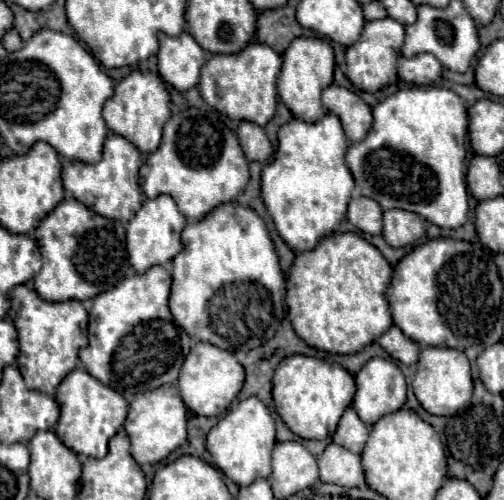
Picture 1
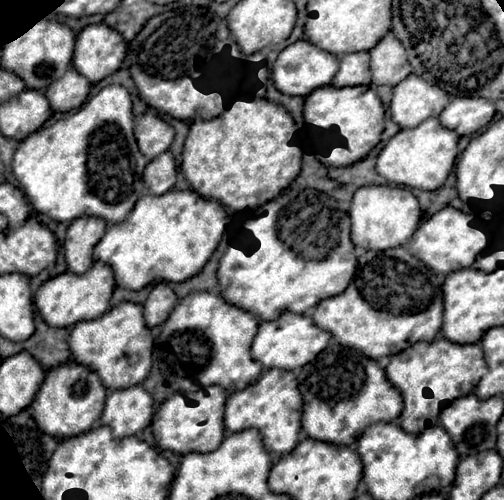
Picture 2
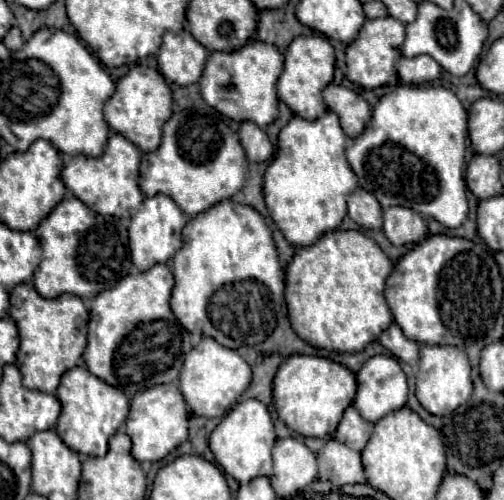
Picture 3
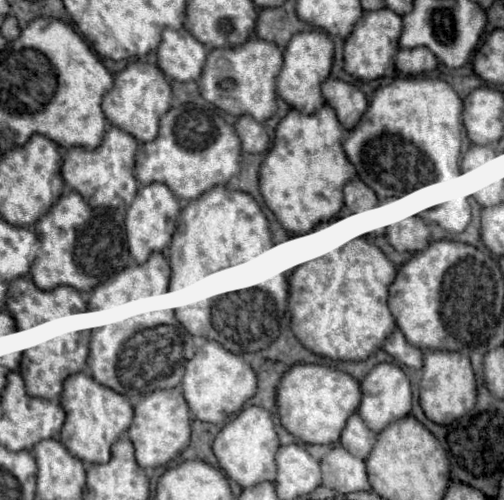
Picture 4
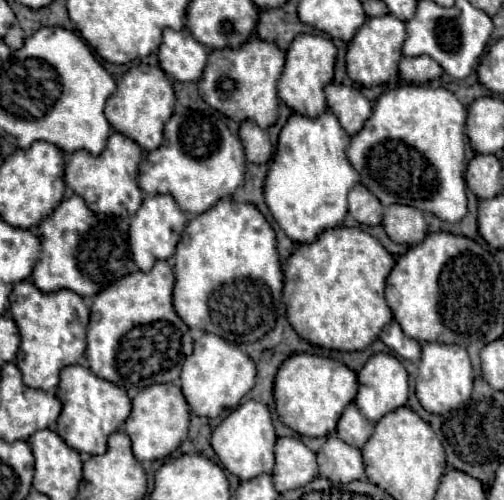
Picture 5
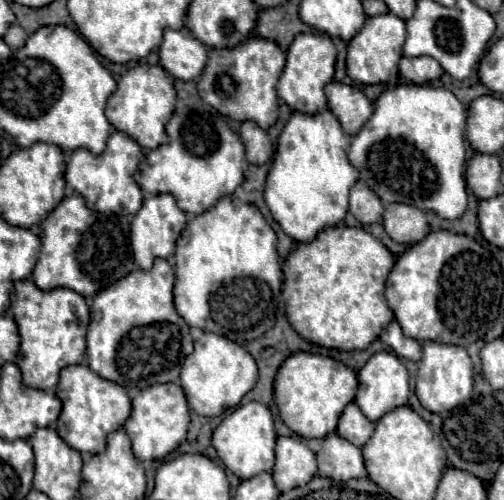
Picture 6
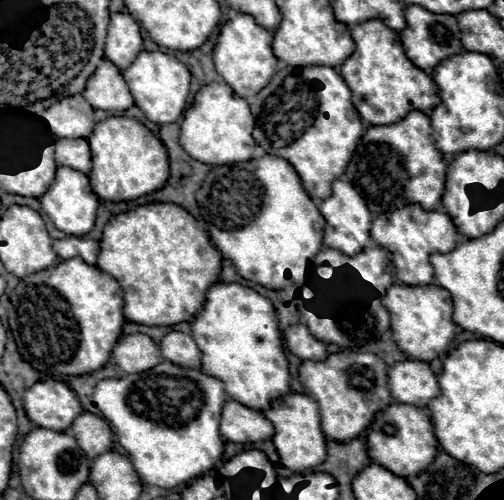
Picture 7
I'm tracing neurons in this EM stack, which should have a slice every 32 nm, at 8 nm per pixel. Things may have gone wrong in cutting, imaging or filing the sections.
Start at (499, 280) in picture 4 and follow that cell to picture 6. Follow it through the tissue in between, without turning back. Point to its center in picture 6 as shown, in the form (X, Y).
(449, 289)

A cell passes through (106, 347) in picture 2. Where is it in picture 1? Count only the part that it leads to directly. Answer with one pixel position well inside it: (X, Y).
(243, 86)

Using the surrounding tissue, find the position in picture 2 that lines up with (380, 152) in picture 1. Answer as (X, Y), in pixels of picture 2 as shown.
(101, 193)

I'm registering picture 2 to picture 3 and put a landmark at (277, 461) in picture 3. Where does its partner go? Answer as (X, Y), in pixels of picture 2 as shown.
(418, 118)

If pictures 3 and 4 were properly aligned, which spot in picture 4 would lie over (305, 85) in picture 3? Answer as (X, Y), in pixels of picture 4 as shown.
(303, 81)

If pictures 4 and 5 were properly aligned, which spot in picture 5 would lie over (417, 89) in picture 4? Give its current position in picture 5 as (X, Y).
(421, 97)

